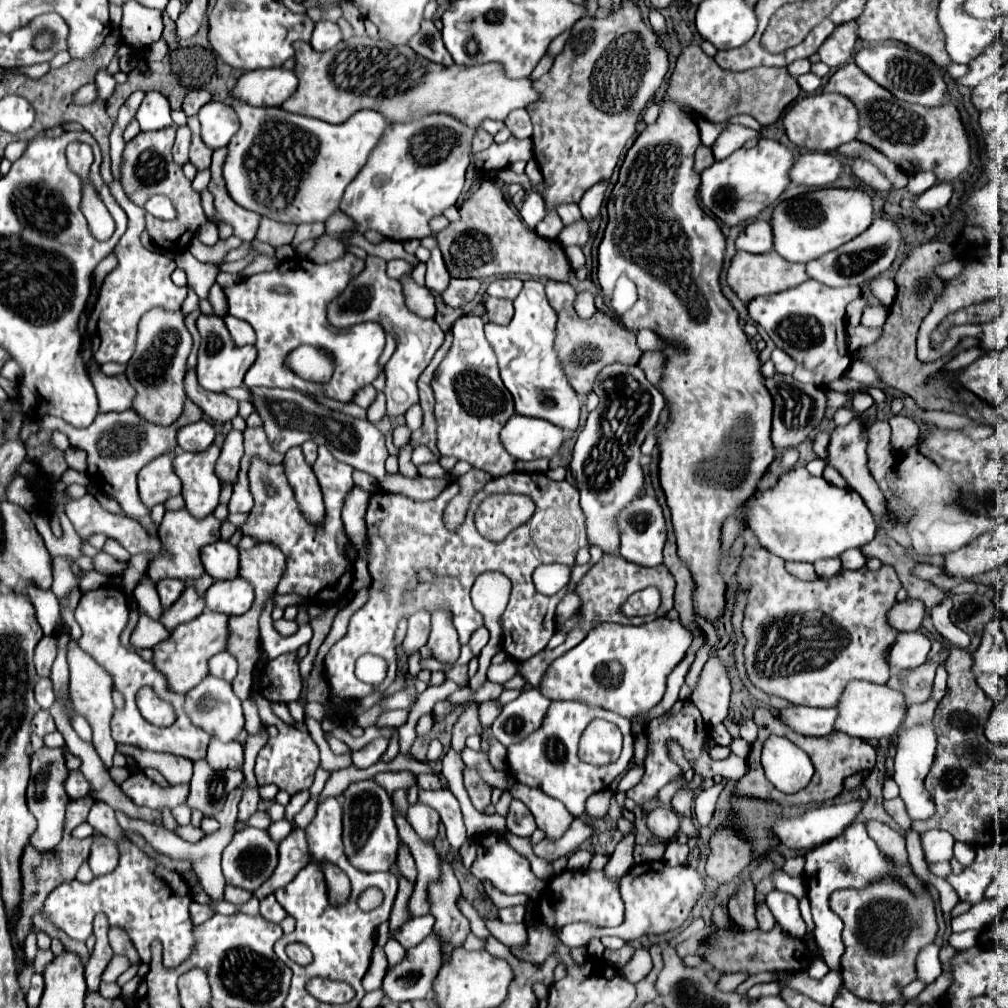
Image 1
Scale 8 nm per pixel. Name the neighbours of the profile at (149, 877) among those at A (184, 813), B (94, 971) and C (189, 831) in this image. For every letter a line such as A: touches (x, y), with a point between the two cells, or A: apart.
A: apart
B: touches (95, 919)
C: apart

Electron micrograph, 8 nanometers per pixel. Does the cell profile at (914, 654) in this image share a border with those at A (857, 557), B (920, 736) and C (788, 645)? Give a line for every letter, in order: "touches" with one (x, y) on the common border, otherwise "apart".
A: apart
B: apart
C: touches (889, 650)

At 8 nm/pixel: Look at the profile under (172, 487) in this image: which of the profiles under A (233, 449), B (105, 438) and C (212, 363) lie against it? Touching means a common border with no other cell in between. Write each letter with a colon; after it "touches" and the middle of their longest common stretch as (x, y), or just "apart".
A: apart
B: touches (138, 474)
C: apart

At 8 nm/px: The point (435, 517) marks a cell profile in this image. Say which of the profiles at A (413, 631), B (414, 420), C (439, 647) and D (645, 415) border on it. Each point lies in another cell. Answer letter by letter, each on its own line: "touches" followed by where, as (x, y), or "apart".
A: touches (418, 610)
B: apart
C: touches (452, 622)
D: touches (582, 513)

